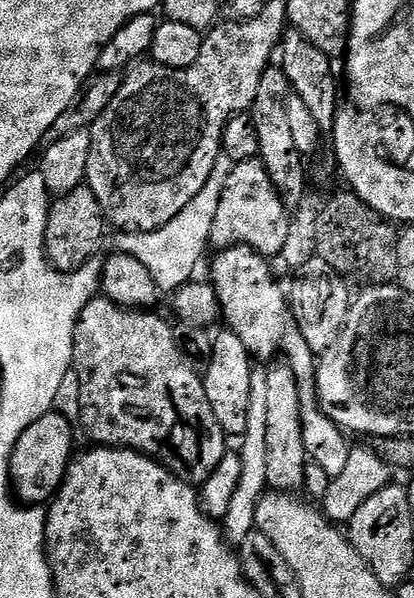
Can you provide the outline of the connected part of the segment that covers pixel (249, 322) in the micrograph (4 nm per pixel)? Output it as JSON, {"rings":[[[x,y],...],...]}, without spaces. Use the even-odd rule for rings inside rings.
{"rings":[[[227,247],[215,257],[217,259],[212,263],[210,284],[216,291],[219,314],[223,321],[225,319],[228,322],[225,323],[227,330],[242,337],[242,345],[246,345],[249,355],[257,360],[272,359],[279,351],[284,351],[288,358],[285,359],[287,366],[291,367],[298,381],[300,416],[304,422],[302,441],[306,445],[309,460],[326,469],[330,477],[342,473],[350,450],[349,436],[320,408],[320,400],[316,398],[318,359],[298,329],[292,315],[289,292],[276,280],[268,264],[271,262],[253,247]]]}

